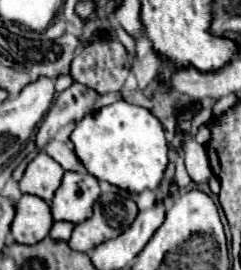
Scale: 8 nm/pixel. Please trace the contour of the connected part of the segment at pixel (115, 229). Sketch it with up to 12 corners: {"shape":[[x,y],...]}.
{"shape":[[101,183],[93,217],[75,225],[69,245],[91,253],[121,235],[137,205],[111,183]]}

